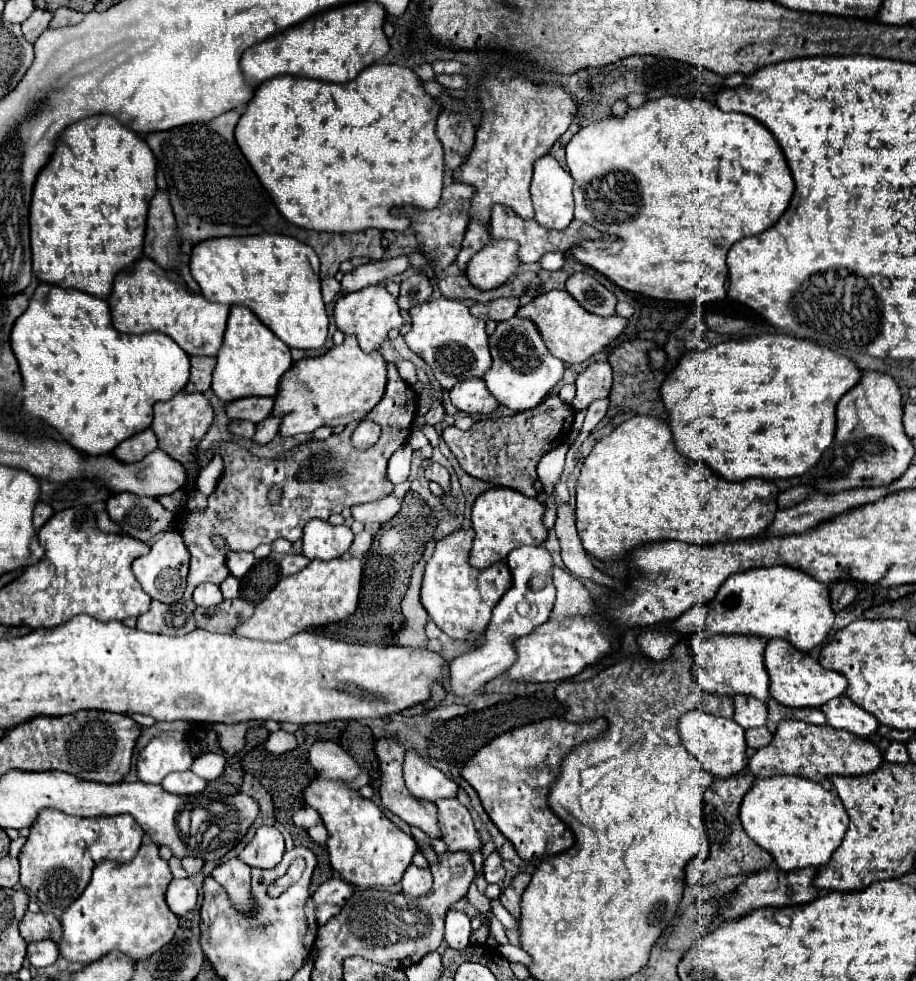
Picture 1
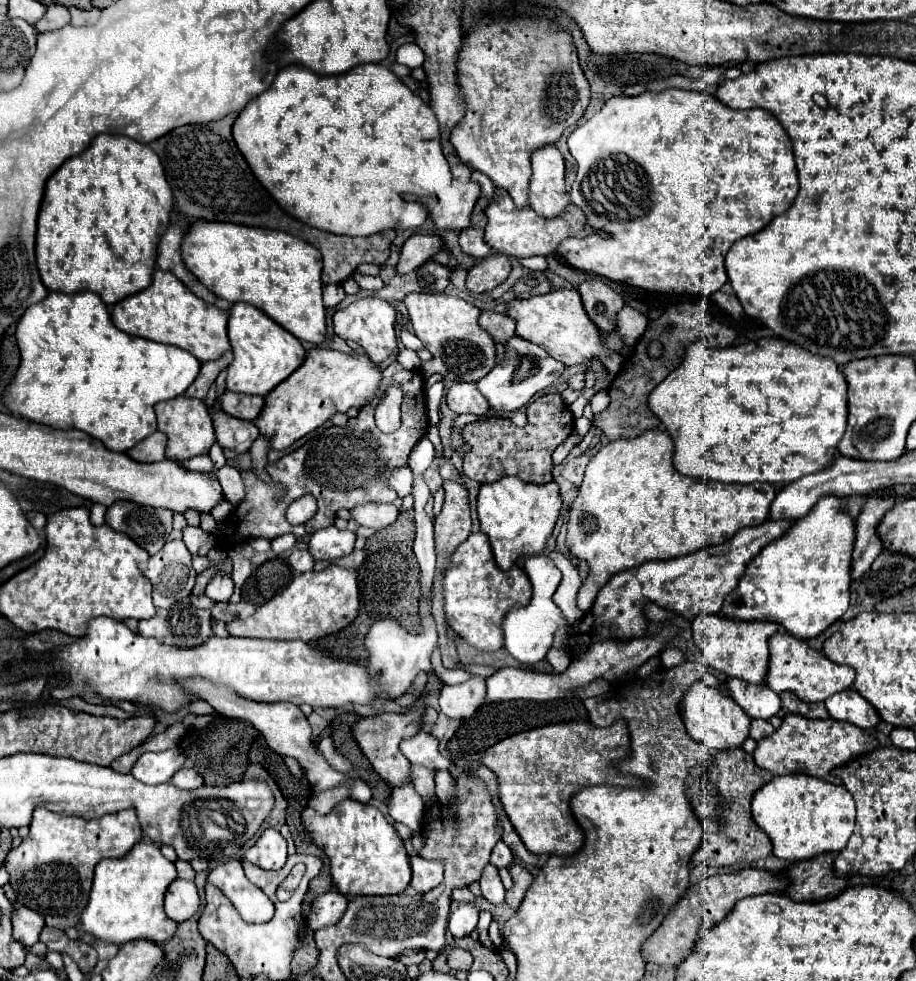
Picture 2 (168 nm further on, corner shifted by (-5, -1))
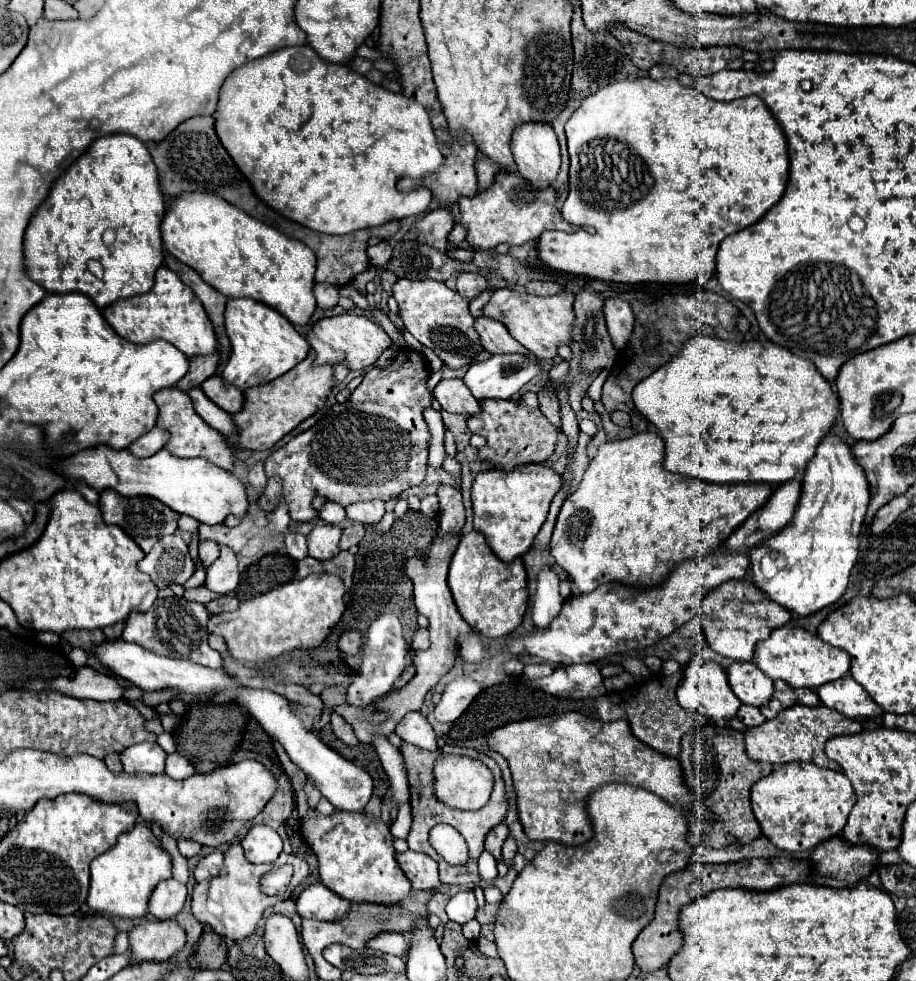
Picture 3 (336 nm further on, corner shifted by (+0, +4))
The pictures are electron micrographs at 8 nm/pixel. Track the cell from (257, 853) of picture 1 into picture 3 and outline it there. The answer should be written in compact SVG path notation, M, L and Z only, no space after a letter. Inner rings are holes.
M254 825L242 839L242 847L250 863L274 863L282 853L282 839L272 827Z

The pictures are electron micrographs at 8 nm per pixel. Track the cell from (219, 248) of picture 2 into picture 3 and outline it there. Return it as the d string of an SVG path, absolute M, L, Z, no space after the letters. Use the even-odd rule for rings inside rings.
M188 193L188 197L172 201L162 223L162 241L164 249L170 255L174 255L178 261L198 271L208 285L212 285L216 291L220 291L226 297L256 299L280 311L280 315L284 315L292 325L306 325L312 313L316 311L317 305L312 293L317 263L314 251L300 241L284 237L276 229L228 205L226 201L220 201L220 197L208 197L208 193Z

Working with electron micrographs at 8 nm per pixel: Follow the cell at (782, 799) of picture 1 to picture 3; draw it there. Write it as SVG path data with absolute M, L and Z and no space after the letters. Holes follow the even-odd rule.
M788 763L774 767L768 777L752 785L752 811L762 833L784 851L808 851L842 833L850 809L856 803L854 789L844 773L814 763Z

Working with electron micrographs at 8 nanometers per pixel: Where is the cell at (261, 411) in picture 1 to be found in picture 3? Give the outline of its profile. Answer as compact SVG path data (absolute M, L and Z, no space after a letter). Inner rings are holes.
M214 375L208 381L204 381L202 391L206 393L206 397L210 401L214 401L220 409L224 409L230 415L238 413L244 407L244 393L240 389L236 389L234 385L224 383L224 379L220 375Z

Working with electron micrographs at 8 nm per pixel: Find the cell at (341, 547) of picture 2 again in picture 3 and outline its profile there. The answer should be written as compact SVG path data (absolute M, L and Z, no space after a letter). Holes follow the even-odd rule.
M316 525L308 533L308 555L320 561L332 559L340 553L340 537L342 529L338 525Z

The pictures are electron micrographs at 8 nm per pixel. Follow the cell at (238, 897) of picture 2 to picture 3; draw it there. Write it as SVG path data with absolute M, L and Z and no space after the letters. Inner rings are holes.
M212 851L198 863L198 867L194 869L194 877L196 881L208 881L218 877L222 869L224 869L224 855L220 851Z

